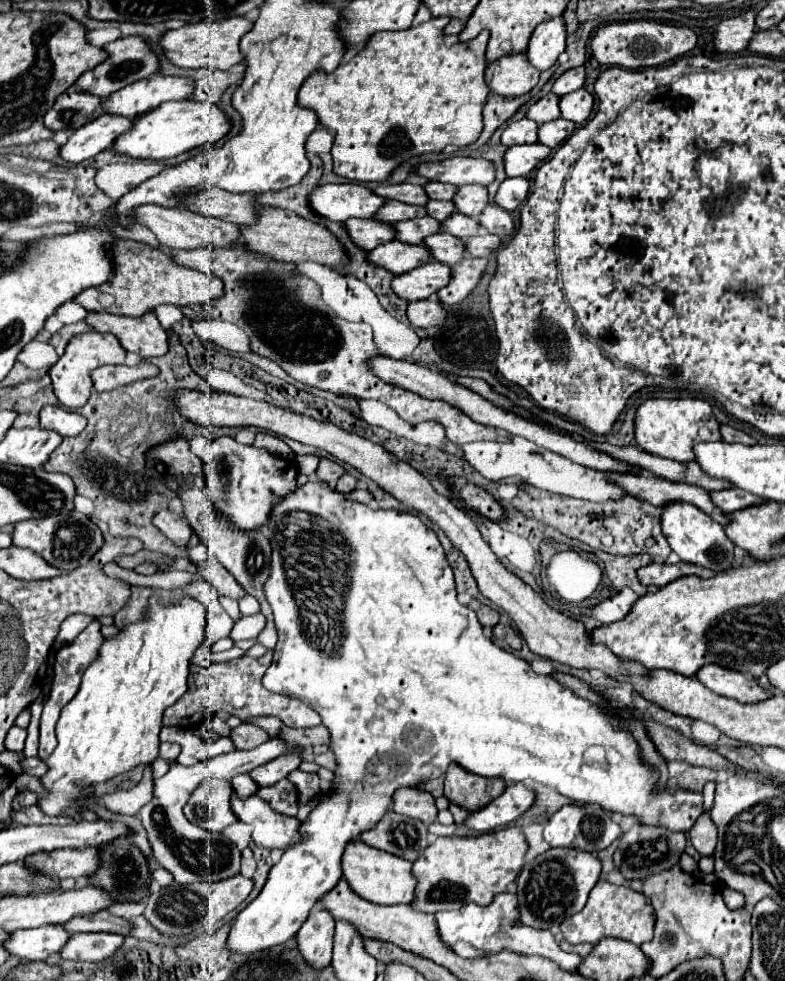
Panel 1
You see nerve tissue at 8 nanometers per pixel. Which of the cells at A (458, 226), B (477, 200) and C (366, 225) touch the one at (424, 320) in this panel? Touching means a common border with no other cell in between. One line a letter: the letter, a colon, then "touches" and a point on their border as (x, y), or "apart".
A: apart
B: apart
C: apart

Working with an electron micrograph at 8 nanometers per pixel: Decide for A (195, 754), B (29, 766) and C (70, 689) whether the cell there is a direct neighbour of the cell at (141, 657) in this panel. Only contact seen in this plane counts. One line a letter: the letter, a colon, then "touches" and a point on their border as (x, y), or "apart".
A: touches (159, 733)
B: touches (45, 768)
C: touches (70, 699)

